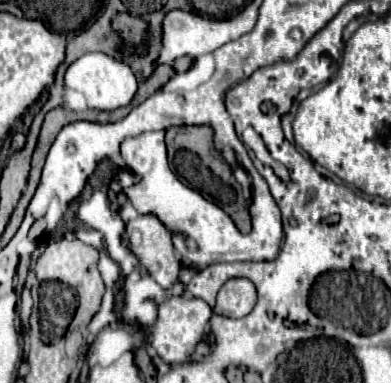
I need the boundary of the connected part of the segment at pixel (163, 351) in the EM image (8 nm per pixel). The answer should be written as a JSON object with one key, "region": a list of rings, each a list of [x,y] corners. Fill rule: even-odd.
{"region":[[[170,296],[168,300],[164,300],[160,306],[158,306],[158,318],[156,318],[156,324],[154,324],[154,330],[152,330],[152,346],[154,350],[158,352],[158,356],[168,362],[168,364],[174,364],[174,362],[186,362],[188,354],[196,350],[198,342],[202,340],[204,336],[204,330],[208,328],[208,320],[212,316],[212,308],[204,302],[204,300],[184,300],[184,298],[178,298],[178,296]]]}

